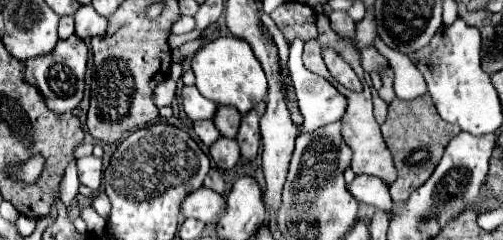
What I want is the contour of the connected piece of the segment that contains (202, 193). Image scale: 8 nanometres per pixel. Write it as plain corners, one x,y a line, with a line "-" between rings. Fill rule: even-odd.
200,187
198,191
190,193
188,199
182,203
182,215
194,217
202,223
216,223
224,211
226,199
206,187

